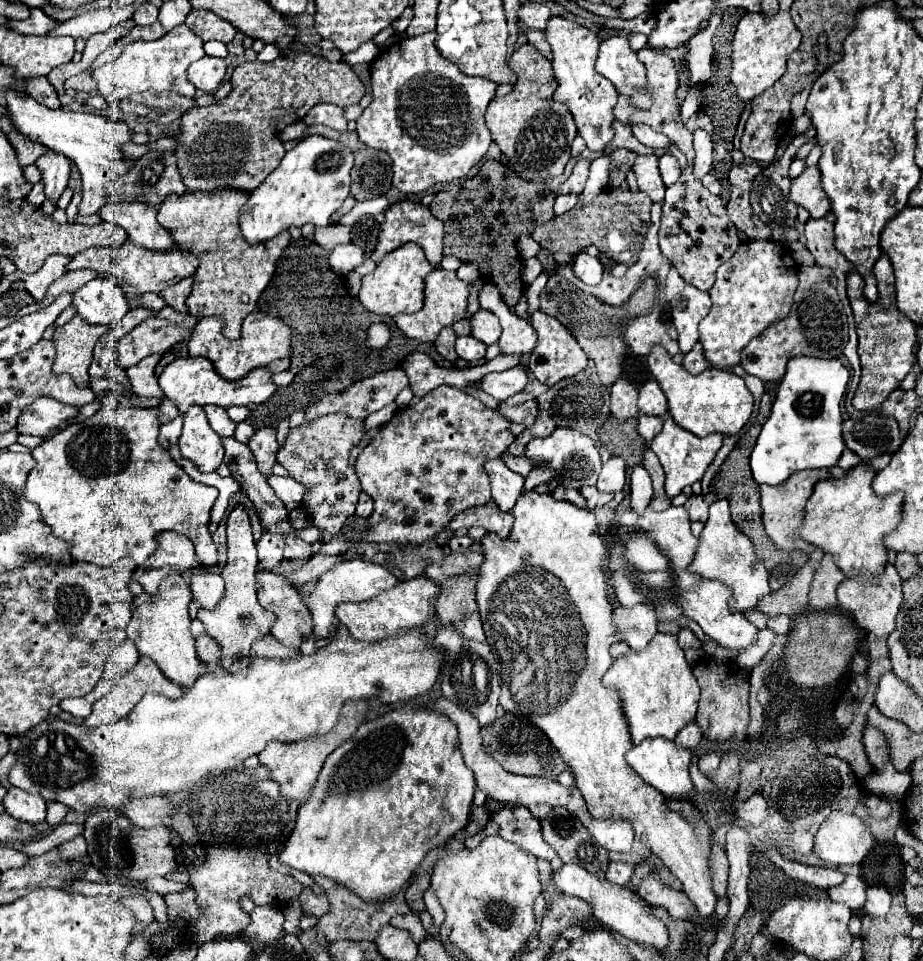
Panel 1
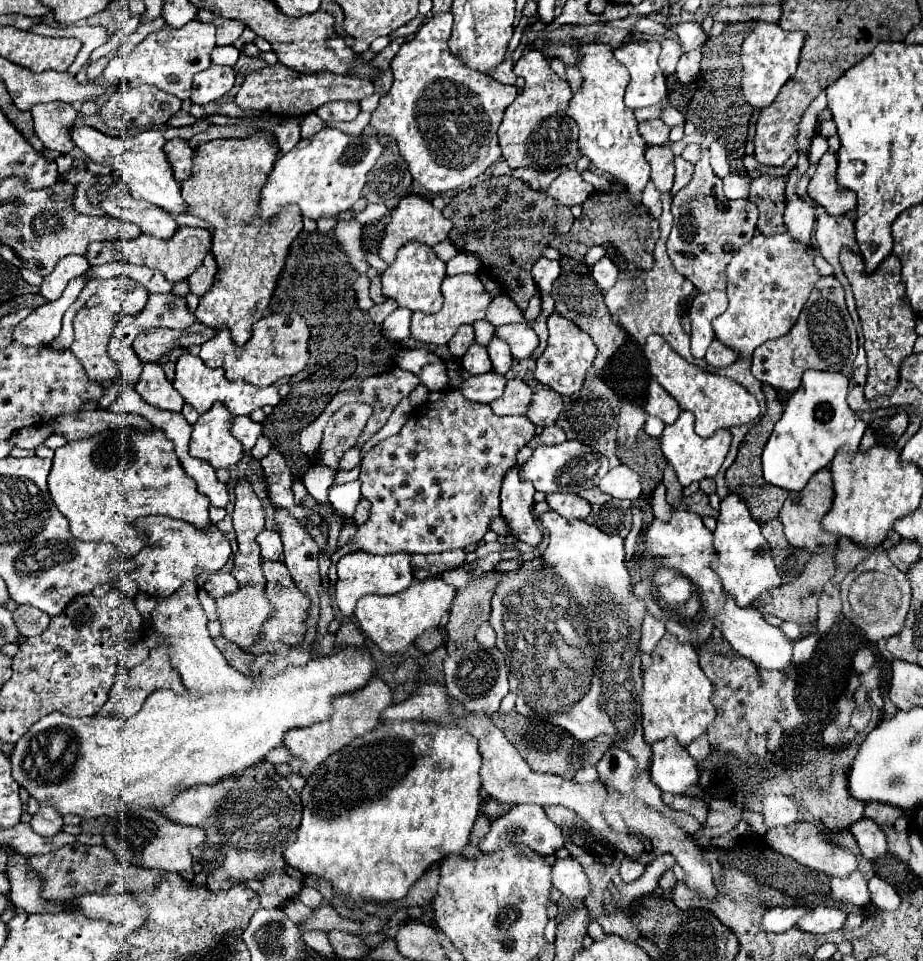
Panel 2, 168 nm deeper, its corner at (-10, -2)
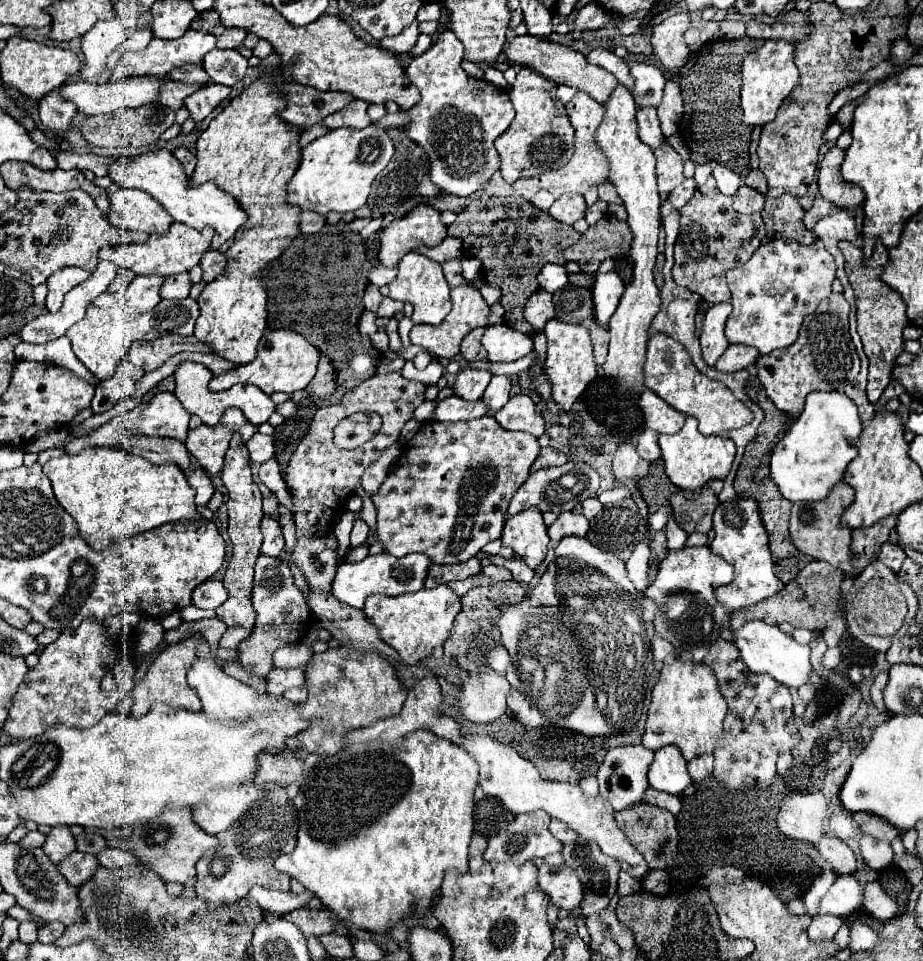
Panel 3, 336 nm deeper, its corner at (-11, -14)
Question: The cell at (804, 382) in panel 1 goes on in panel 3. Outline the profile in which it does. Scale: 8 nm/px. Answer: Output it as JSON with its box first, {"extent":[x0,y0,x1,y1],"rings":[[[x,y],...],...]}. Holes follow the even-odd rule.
{"extent":[770,392,862,502],"rings":[[[810,392],[804,412],[774,446],[770,458],[770,478],[790,502],[814,502],[828,496],[830,488],[842,480],[848,462],[856,456],[856,438],[862,422],[854,402],[844,392]]]}

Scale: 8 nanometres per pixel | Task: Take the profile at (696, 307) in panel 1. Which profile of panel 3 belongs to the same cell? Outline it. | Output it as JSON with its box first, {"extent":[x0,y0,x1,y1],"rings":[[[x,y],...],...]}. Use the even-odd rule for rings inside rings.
{"extent":[700,302,732,366],"rings":[[[730,302],[714,304],[702,320],[700,348],[702,348],[702,358],[708,366],[714,366],[716,360],[722,356],[722,352],[728,348],[728,340],[724,336],[724,324],[730,310],[732,310]]]}

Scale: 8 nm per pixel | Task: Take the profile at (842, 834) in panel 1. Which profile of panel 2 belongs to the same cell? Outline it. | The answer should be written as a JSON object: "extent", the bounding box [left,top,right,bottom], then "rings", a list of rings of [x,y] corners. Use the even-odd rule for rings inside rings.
{"extent":[851,818,887,860],"rings":[[[867,818],[857,820],[855,824],[851,824],[851,832],[861,848],[861,854],[867,860],[877,860],[879,856],[887,854],[885,834],[873,820],[867,820]]]}

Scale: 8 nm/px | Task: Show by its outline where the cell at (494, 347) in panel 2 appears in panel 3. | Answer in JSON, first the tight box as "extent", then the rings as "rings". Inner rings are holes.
{"extent":[482,376,512,414],"rings":[[[492,376],[488,388],[486,388],[484,396],[482,396],[482,400],[488,404],[492,414],[498,412],[508,402],[510,388],[512,388],[512,384],[510,384],[508,376]]]}

